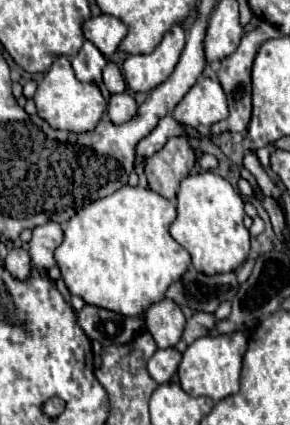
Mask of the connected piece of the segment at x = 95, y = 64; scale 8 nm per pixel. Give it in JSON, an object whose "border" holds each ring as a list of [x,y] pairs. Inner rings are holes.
{"border":[[[84,42],[80,52],[72,58],[72,68],[76,72],[76,78],[80,82],[96,82],[106,100],[111,96],[102,82],[102,70],[106,66],[106,58],[100,54],[100,50],[92,42]]]}

